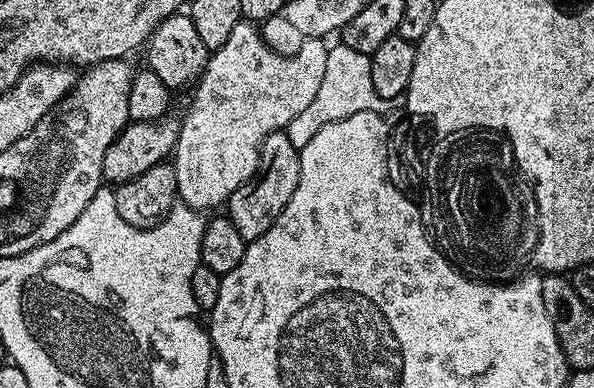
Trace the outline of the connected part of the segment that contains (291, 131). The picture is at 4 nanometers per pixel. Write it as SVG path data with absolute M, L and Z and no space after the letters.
M340 43L334 44L327 55L327 67L323 71L323 83L319 83L319 92L311 104L295 119L291 119L287 130L291 143L300 151L307 147L311 135L319 131L319 127L327 127L327 123L335 123L339 119L347 119L347 115L355 115L359 111L381 111L387 102L382 99L371 83L371 63L367 55L359 51L351 51L351 47Z

